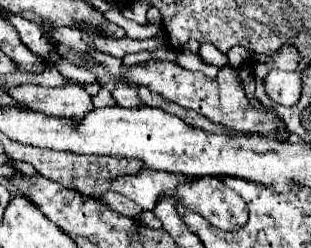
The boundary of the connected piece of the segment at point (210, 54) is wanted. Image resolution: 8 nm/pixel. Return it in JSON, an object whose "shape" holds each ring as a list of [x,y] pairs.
{"shape":[[[202,44],[202,46],[200,46],[200,56],[204,58],[206,64],[212,64],[212,66],[216,66],[216,68],[228,66],[228,56],[222,54],[220,50],[216,50],[212,44]]]}

